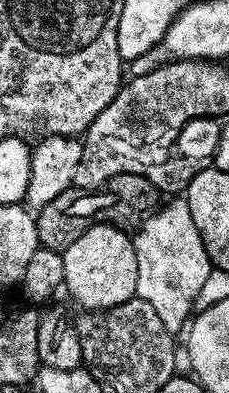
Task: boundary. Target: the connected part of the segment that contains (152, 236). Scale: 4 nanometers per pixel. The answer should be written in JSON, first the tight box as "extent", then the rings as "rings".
{"extent":[132,200,212,335],"rings":[[[186,200],[170,201],[167,205],[165,202],[137,229],[132,240],[136,251],[136,295],[153,306],[170,333],[178,335],[187,328],[195,312],[194,300],[212,268],[206,244],[200,239],[200,231],[196,231],[196,223],[192,223],[192,211],[188,211]]]}

